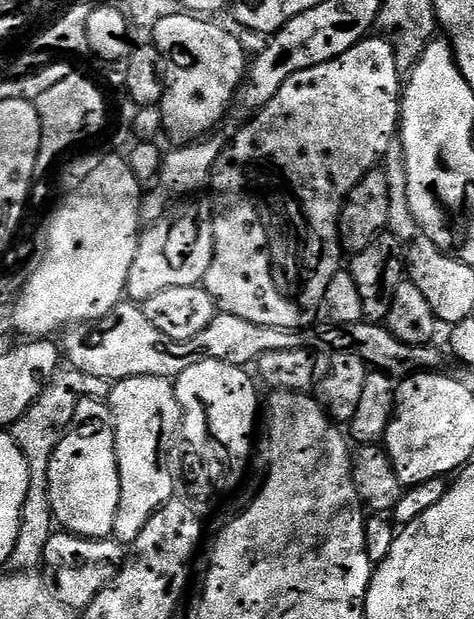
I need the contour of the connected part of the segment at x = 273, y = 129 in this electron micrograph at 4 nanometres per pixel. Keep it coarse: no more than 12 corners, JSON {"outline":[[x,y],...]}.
{"outline":[[387,38],[302,69],[210,176],[204,291],[313,326],[400,131]]}

